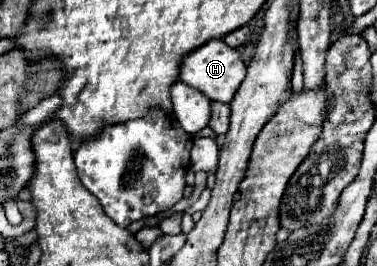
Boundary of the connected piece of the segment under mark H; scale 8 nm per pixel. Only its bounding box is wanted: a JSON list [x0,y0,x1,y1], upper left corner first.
[180,38,246,102]

